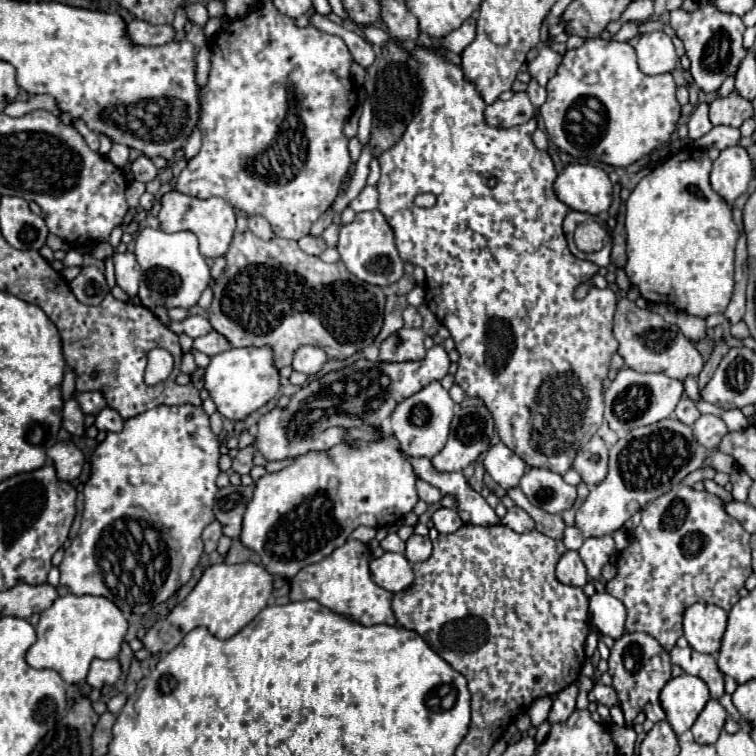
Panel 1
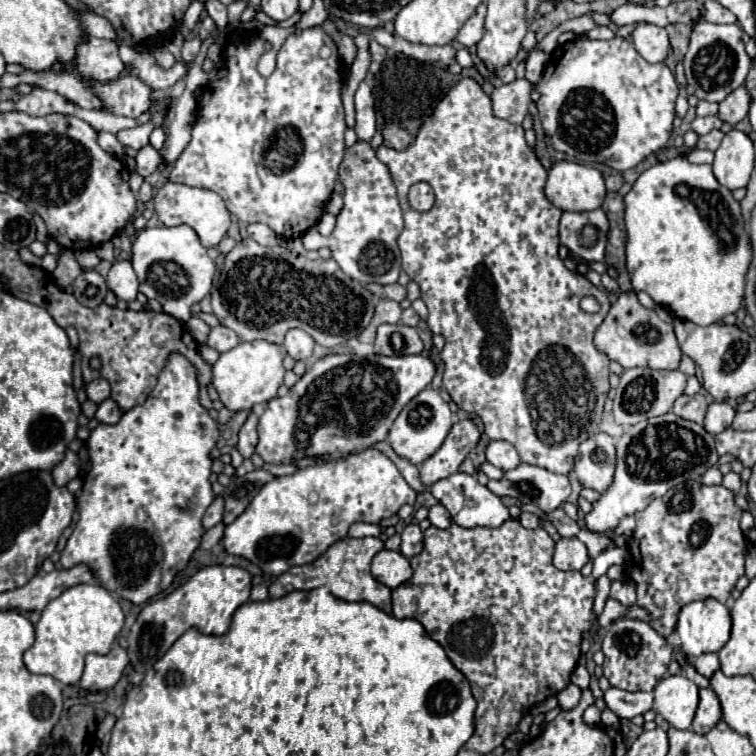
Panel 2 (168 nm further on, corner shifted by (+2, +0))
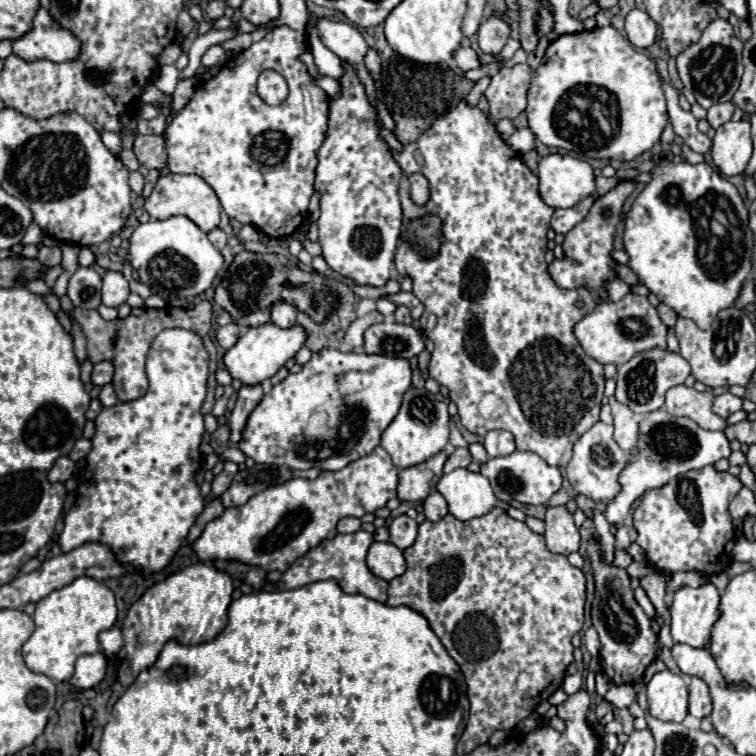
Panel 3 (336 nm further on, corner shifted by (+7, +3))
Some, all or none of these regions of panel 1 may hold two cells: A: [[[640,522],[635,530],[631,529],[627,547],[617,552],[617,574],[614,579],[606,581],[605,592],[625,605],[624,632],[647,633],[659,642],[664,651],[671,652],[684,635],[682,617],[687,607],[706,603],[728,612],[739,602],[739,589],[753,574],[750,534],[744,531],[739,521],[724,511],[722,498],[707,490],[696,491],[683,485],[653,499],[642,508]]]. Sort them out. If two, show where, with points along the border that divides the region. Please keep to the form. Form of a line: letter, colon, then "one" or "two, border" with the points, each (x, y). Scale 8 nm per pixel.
A: one

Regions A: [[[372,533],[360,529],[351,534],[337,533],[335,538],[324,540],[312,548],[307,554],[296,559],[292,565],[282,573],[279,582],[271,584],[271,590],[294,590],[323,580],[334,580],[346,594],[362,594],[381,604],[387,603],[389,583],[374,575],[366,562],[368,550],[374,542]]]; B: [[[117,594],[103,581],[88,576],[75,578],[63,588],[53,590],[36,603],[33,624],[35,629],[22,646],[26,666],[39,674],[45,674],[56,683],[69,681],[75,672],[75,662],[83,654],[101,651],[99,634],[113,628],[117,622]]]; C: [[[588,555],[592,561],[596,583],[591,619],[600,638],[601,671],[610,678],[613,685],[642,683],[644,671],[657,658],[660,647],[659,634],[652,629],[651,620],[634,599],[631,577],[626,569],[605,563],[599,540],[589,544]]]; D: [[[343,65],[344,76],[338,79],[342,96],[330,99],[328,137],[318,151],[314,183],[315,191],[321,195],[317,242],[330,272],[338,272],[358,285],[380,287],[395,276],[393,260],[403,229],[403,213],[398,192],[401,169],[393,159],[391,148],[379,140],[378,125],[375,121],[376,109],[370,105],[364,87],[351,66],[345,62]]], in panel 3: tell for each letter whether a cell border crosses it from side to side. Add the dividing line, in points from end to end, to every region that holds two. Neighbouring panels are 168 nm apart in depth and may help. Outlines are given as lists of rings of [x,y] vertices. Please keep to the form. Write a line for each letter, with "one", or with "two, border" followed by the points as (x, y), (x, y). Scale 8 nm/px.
A: one
B: one
C: one
D: one

